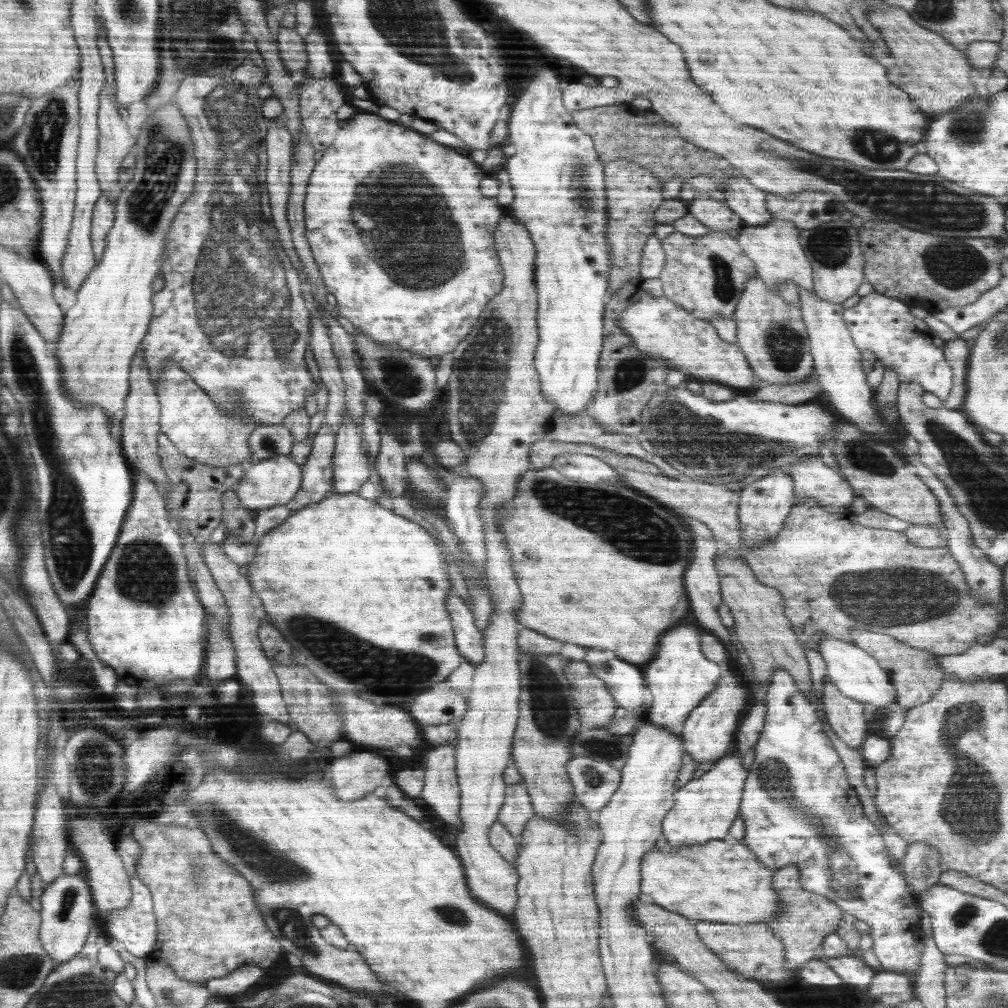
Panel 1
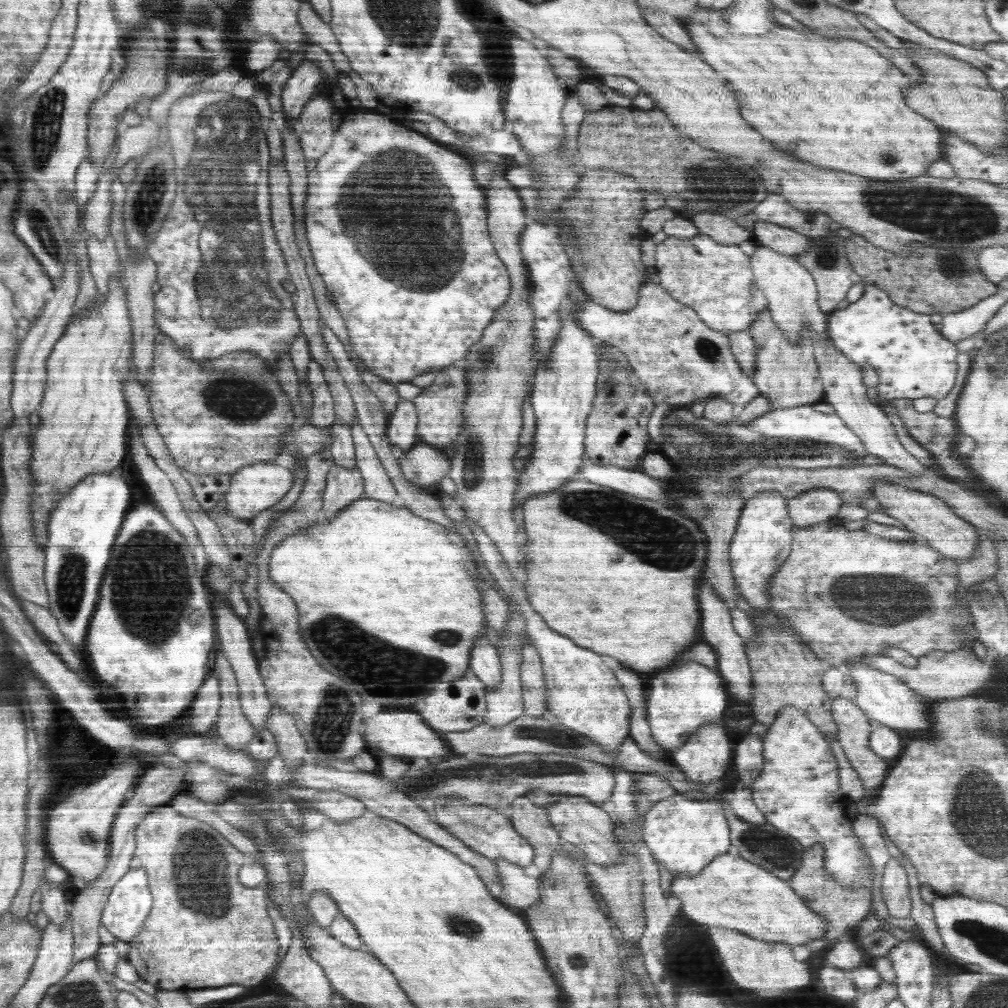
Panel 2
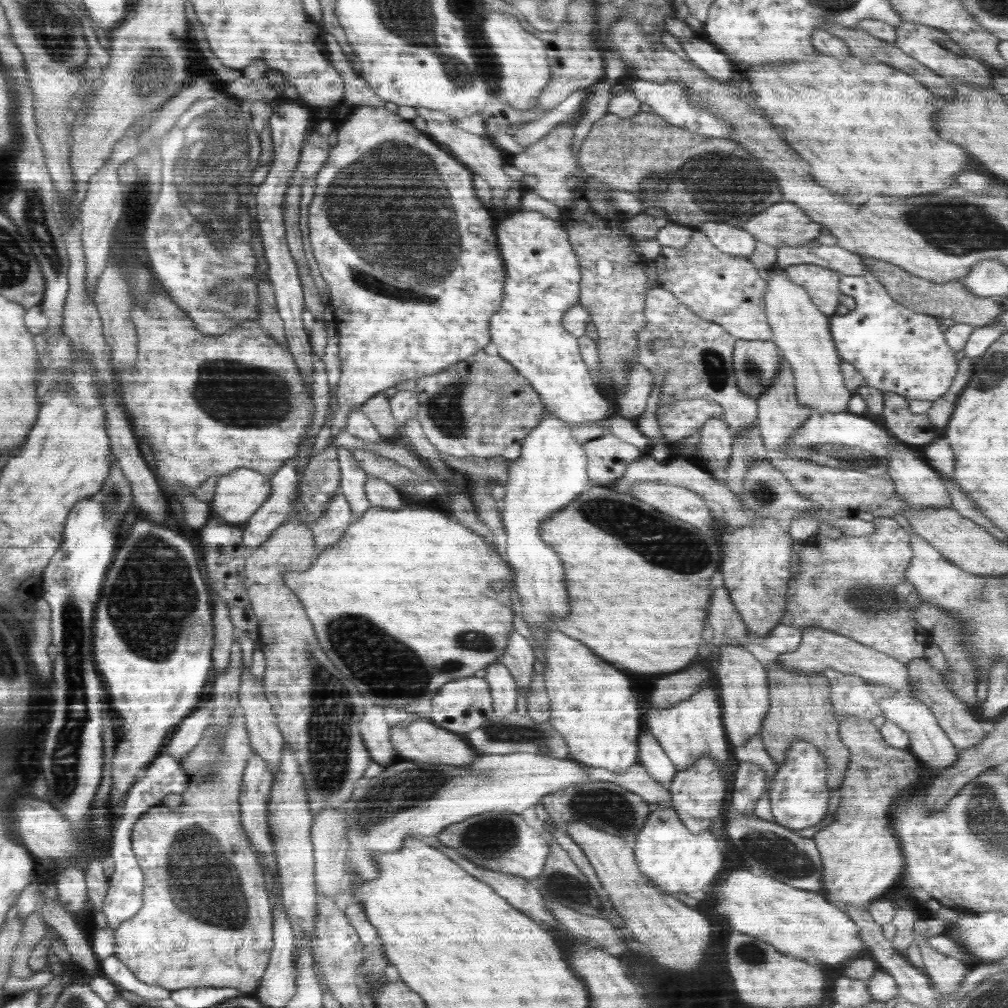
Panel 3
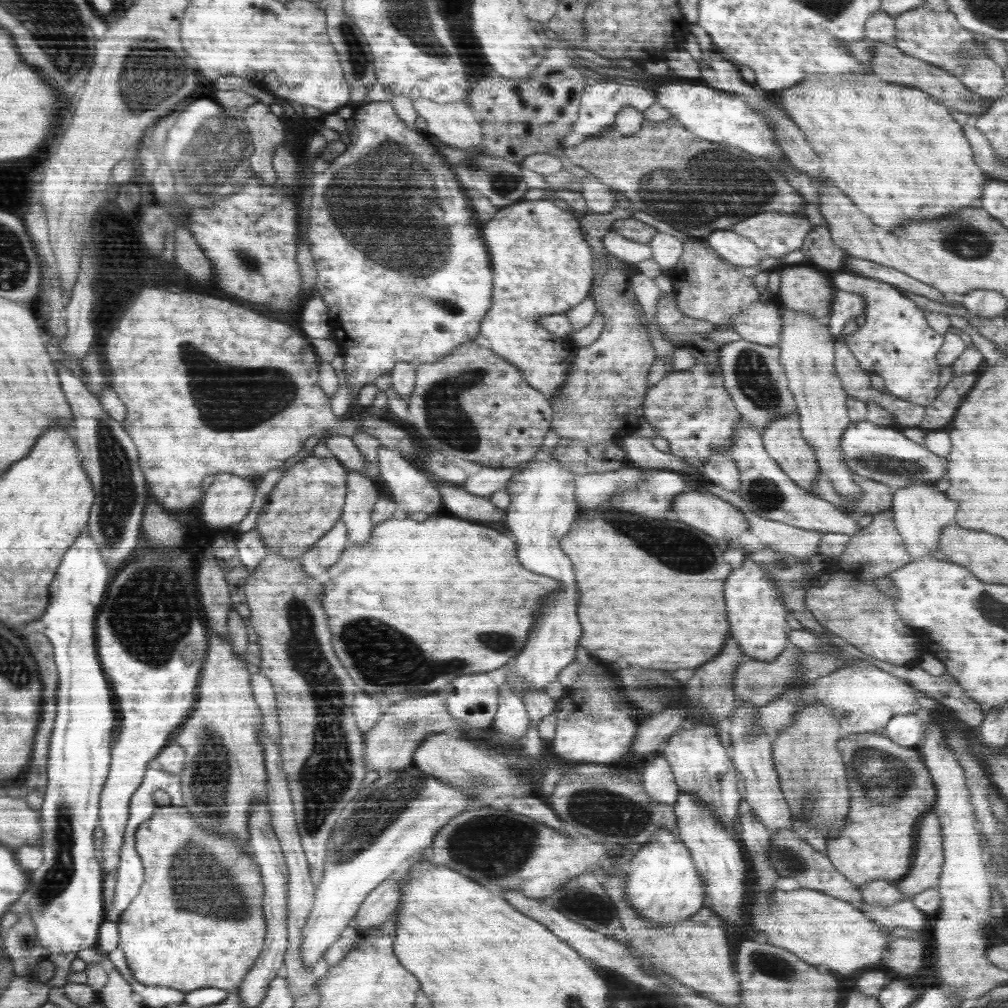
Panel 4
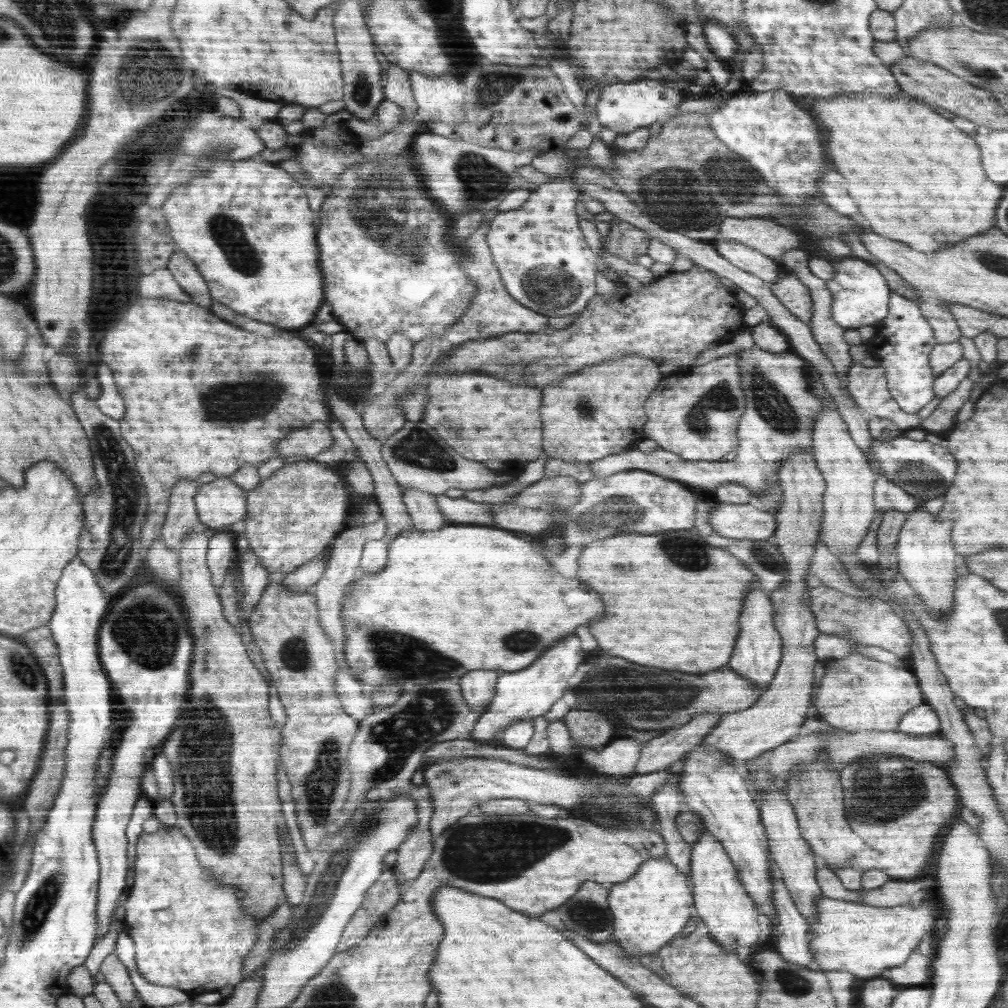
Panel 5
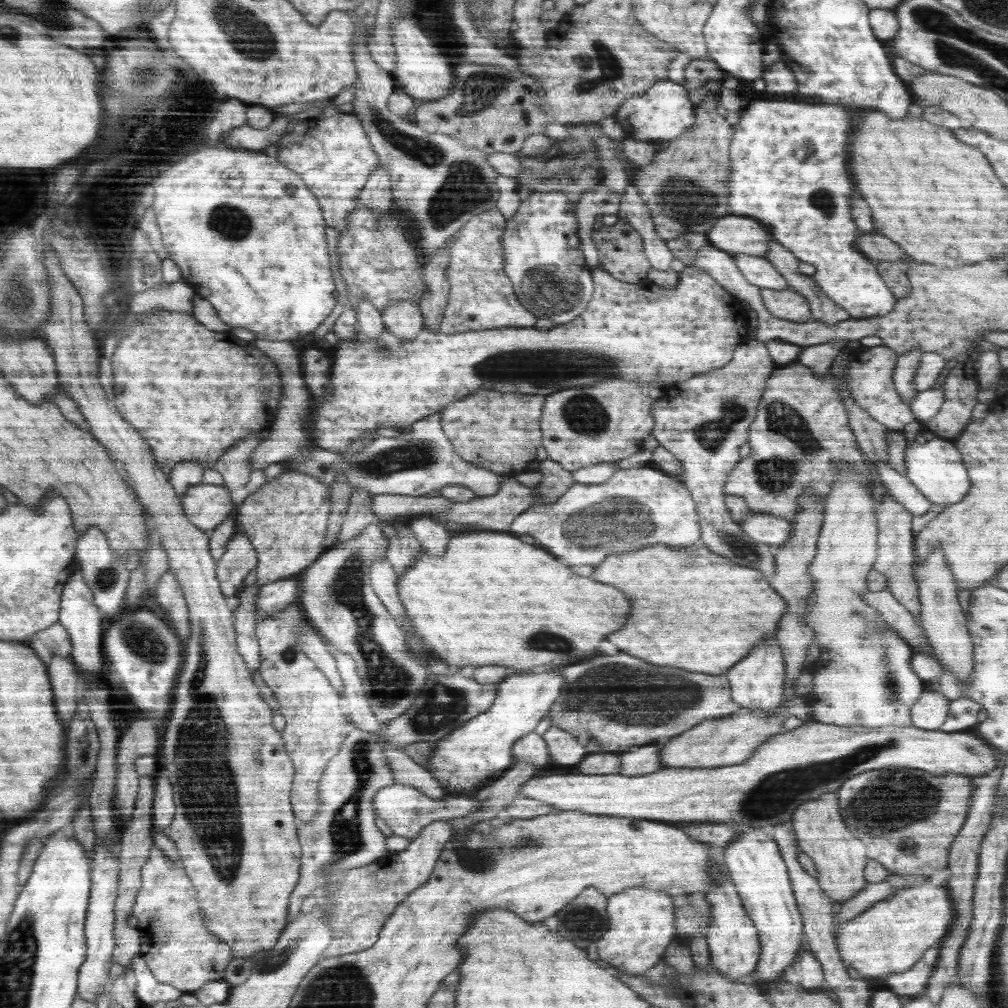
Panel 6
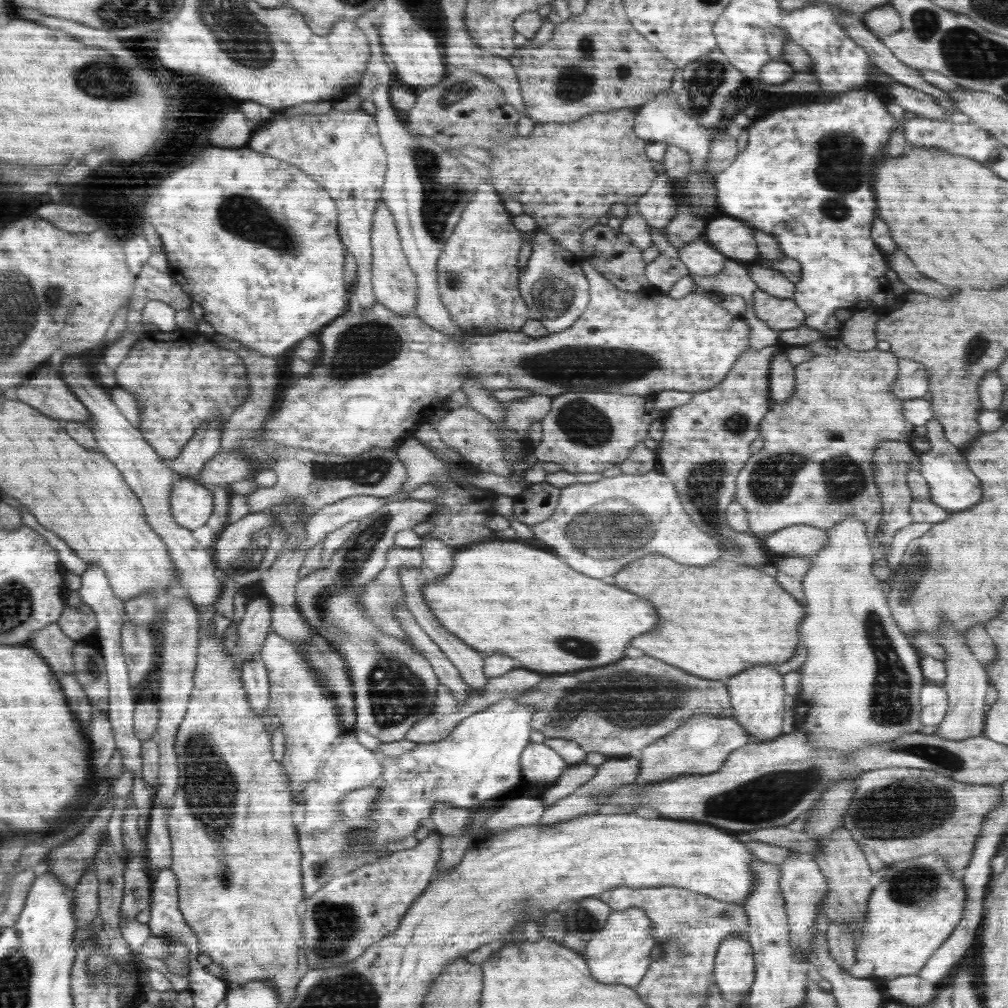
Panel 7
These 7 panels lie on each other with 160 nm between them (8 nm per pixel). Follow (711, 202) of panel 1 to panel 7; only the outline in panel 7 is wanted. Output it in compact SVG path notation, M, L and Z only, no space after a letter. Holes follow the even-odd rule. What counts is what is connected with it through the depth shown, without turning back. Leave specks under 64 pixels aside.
M756 261L746 263L746 268L750 280L756 283L758 289L778 298L792 299L795 284L782 273L776 269L758 266Z

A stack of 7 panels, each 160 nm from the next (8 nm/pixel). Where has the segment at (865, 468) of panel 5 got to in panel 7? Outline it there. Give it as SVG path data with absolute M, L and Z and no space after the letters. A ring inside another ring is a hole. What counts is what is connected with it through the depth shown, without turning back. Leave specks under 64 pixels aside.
M848 515L825 531L827 545L812 558L810 570L801 582L808 606L800 632L806 634L804 646L810 654L806 654L806 664L800 670L802 692L797 696L794 722L796 730L804 730L808 744L818 749L835 750L835 753L849 759L863 747L862 744L890 744L902 734L926 730L919 721L922 710L919 694L926 679L918 652L894 624L882 591L882 582L873 575L875 559L863 522Z

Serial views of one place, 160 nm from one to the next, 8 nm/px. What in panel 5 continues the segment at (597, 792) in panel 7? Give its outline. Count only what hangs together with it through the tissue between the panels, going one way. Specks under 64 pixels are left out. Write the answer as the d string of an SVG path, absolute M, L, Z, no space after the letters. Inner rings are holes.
M718 711L698 713L688 724L650 740L642 749L633 774L662 771L680 761L688 751L702 744L704 736L716 727L722 715Z

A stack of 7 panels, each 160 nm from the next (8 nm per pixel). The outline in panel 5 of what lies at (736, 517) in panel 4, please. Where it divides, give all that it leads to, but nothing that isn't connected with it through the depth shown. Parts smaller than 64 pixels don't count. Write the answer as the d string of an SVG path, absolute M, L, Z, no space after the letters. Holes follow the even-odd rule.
M712 500L713 505L707 518L710 526L726 538L759 541L775 533L776 514L748 502L741 505Z

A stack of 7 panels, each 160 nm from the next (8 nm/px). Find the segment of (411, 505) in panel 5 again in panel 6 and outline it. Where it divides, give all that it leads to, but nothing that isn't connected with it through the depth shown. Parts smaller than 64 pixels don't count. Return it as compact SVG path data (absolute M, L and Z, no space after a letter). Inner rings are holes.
M420 516L409 527L414 531L415 537L420 542L424 552L428 554L442 554L448 546L452 532L444 528L444 524L431 516Z

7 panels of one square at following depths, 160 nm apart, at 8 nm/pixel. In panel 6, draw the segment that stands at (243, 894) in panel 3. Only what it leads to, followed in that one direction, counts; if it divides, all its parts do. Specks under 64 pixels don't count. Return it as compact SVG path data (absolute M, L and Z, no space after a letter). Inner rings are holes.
M154 844L149 859L141 870L141 878L141 889L136 895L131 914L138 919L135 928L141 938L138 954L145 960L154 978L158 982L170 983L183 993L192 994L208 982L222 979L229 962L233 960L233 950L205 925L205 915L201 913L196 887L186 874L185 866L180 860L171 861L163 850Z

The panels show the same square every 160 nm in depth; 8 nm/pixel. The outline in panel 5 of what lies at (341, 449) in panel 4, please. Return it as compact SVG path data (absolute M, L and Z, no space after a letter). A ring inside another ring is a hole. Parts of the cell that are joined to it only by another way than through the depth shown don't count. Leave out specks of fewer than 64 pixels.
M311 422L303 428L293 430L284 440L277 443L278 457L302 455L312 460L317 454L332 446L334 437L326 422Z

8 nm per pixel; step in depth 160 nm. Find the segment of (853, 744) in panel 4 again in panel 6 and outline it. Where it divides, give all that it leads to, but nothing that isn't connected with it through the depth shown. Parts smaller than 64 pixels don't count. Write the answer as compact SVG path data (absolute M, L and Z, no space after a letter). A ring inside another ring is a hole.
M906 767L869 770L848 778L836 791L842 822L854 838L866 845L867 857L885 866L890 874L929 878L947 868L949 850L970 808L973 784L969 780L970 776L958 773L934 774Z

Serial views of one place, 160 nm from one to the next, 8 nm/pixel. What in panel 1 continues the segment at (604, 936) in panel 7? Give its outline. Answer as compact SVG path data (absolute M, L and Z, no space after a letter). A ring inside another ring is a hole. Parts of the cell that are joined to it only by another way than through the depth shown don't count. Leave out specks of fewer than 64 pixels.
M732 748L708 767L705 774L678 788L677 802L664 818L663 847L678 850L686 845L704 845L708 841L724 839L739 814L747 774L742 755Z

